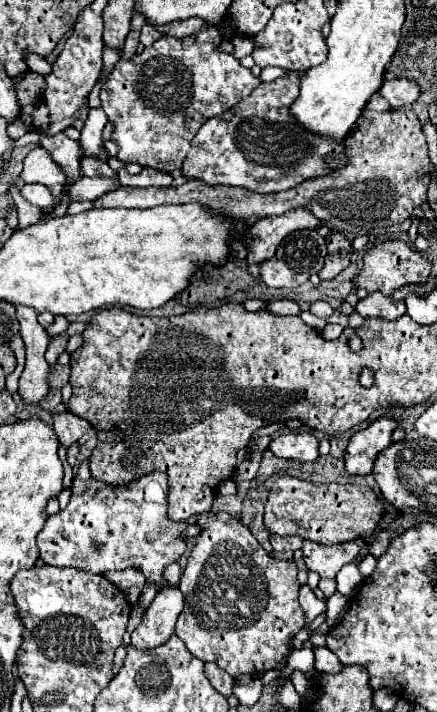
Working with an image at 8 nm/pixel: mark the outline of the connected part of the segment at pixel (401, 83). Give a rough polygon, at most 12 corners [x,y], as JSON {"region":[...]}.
{"region":[[407,79],[383,83],[379,93],[393,109],[417,101],[419,87]]}

